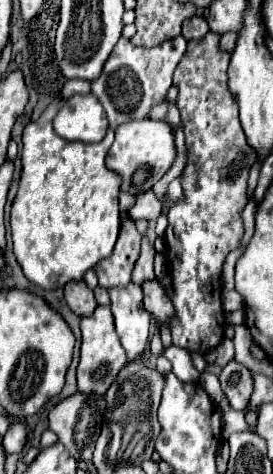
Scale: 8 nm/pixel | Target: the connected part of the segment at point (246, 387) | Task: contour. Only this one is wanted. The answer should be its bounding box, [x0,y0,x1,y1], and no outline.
[220,360,252,410]

